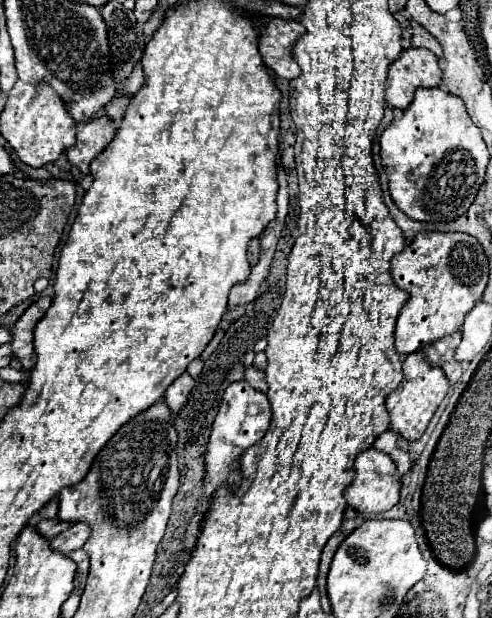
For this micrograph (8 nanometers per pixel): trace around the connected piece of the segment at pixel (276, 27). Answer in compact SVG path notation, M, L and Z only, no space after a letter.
M268 17L264 19L264 29L260 31L260 53L266 65L282 79L296 79L300 67L292 57L292 45L306 33L304 25L298 21Z

